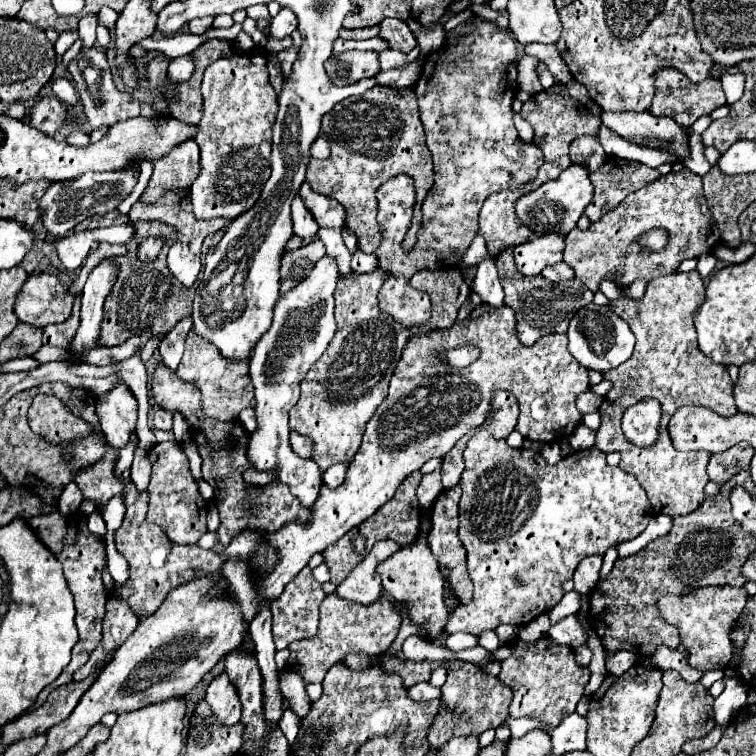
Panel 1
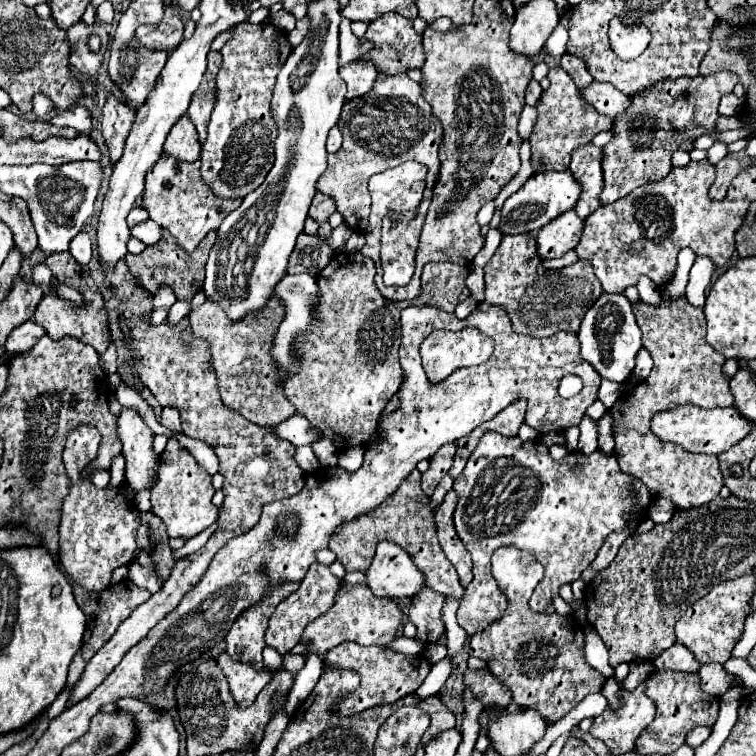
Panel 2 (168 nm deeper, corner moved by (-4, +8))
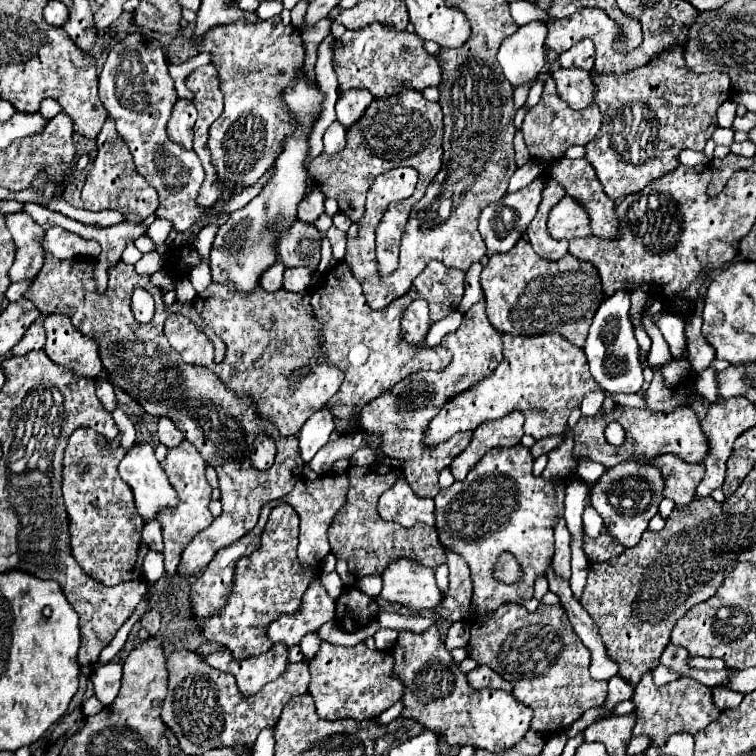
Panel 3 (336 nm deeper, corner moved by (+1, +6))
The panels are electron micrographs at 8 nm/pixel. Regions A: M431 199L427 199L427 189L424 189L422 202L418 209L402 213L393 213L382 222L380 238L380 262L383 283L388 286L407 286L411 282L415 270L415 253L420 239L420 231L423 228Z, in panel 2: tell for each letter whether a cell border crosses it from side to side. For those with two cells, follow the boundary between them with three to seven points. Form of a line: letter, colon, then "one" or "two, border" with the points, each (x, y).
A: one

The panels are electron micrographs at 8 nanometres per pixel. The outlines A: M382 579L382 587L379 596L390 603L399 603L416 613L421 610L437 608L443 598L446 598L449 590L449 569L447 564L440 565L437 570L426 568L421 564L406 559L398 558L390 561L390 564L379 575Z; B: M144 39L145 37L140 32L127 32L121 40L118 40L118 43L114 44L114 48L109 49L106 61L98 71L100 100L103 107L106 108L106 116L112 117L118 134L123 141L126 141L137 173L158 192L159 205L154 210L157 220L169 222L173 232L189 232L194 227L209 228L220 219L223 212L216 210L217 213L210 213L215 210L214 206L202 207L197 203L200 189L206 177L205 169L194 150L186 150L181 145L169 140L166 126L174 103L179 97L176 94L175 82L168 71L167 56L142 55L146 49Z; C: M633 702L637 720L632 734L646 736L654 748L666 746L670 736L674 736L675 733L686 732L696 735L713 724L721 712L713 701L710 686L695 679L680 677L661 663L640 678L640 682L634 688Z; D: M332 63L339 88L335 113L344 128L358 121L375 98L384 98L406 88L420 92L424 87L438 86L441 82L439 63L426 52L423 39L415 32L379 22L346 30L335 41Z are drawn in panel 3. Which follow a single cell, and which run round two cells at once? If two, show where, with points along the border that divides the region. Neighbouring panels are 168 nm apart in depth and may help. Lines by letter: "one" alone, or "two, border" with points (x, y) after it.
A: two, border (435, 570), (435, 583), (443, 597)
B: one
C: two, border (651, 672), (651, 678), (658, 686), (680, 677)
D: two, border (339, 90), (365, 87), (374, 98)

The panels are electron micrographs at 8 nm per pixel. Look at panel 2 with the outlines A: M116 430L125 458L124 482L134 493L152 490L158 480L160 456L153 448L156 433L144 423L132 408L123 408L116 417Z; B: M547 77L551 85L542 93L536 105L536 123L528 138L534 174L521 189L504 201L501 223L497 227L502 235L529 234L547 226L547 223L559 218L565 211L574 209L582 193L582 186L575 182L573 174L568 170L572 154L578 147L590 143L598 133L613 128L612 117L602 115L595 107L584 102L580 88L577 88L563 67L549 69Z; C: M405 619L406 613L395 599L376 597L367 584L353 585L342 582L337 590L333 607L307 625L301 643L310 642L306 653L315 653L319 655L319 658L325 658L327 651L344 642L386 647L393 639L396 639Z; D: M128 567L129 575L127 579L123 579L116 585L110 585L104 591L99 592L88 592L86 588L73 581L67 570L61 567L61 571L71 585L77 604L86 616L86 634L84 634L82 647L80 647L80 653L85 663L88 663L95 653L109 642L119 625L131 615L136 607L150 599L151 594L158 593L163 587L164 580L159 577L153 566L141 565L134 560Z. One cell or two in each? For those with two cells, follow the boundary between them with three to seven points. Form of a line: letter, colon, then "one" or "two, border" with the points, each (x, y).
A: one
B: two, border (567, 170), (550, 170), (534, 172)
C: one
D: two, border (127, 578), (130, 578), (151, 593)

